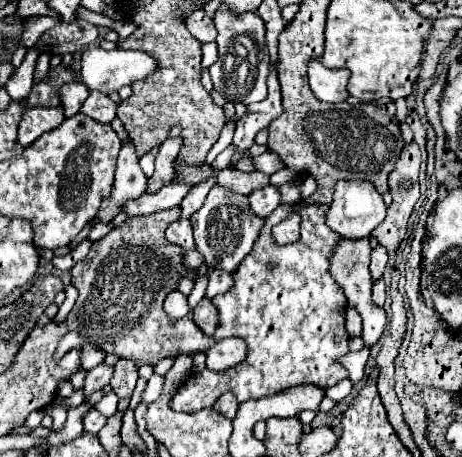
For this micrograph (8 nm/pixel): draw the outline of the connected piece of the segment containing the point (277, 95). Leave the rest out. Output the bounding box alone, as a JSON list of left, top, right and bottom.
[231,61,283,167]

